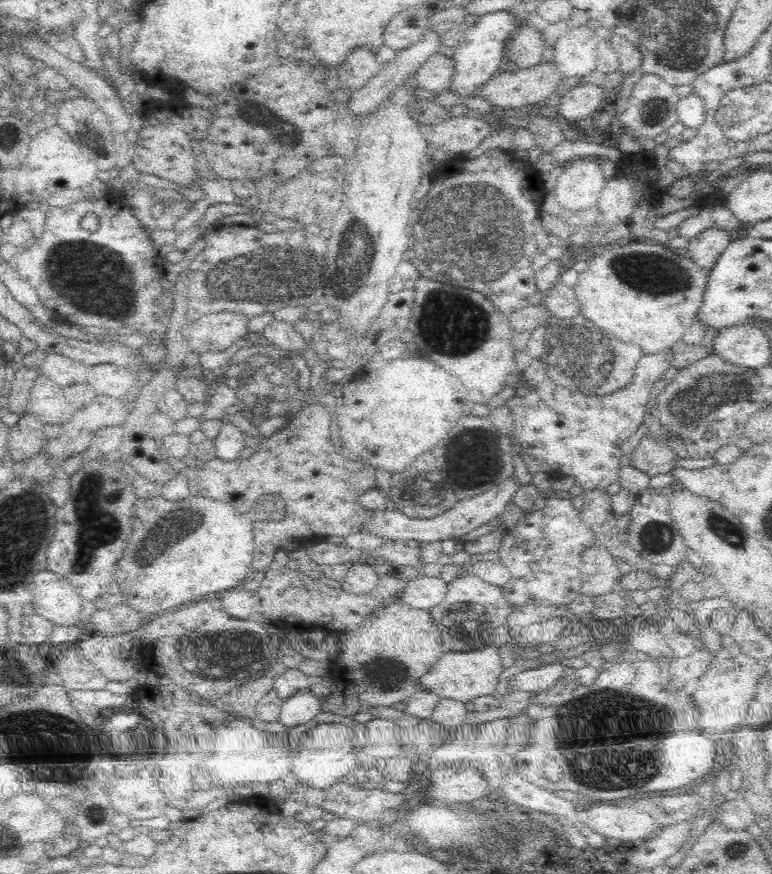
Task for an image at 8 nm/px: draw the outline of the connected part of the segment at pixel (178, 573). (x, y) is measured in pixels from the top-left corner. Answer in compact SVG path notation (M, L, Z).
M196 498L192 504L202 516L202 524L184 540L168 548L150 566L120 562L116 580L122 588L123 601L143 616L155 617L180 604L193 603L210 592L224 592L239 588L253 575L255 544L252 515L239 513L224 501Z

